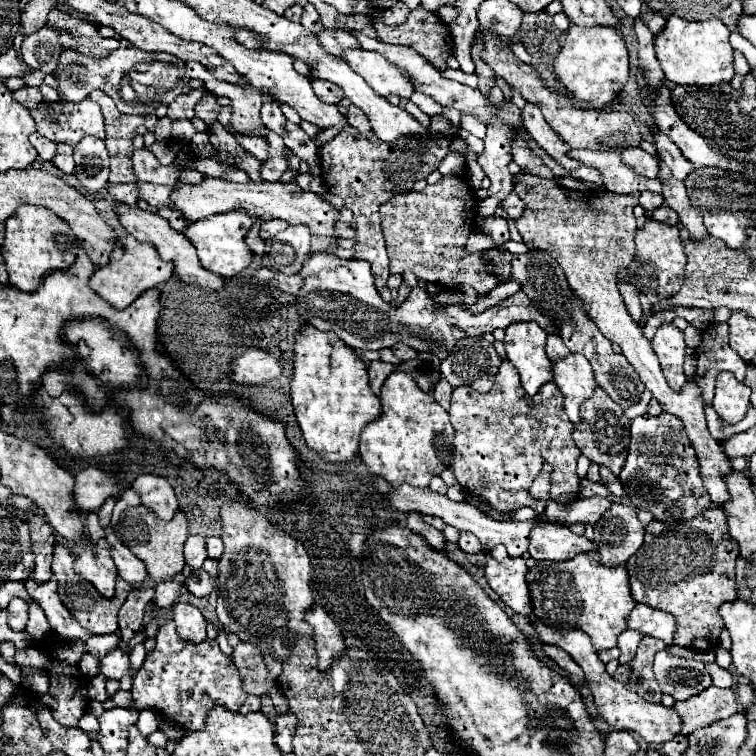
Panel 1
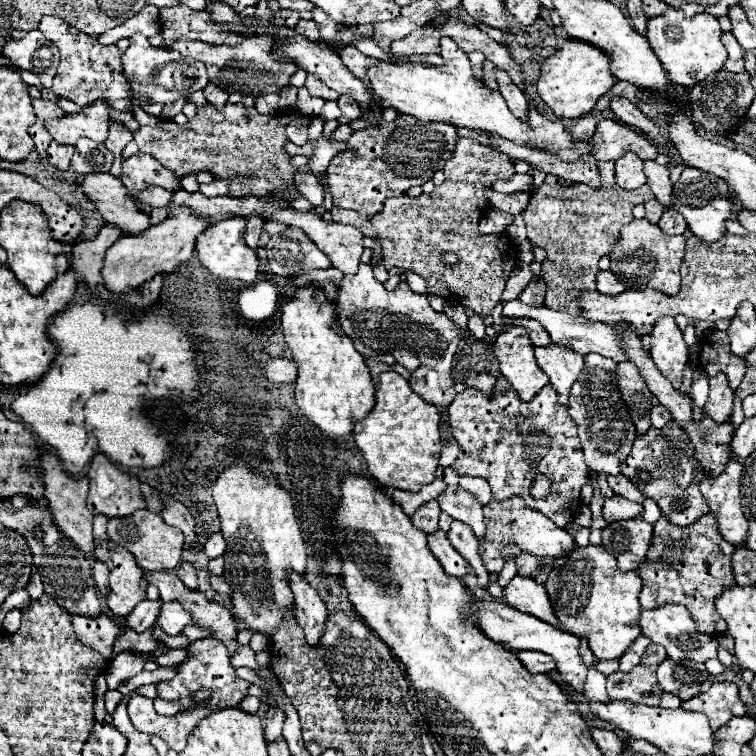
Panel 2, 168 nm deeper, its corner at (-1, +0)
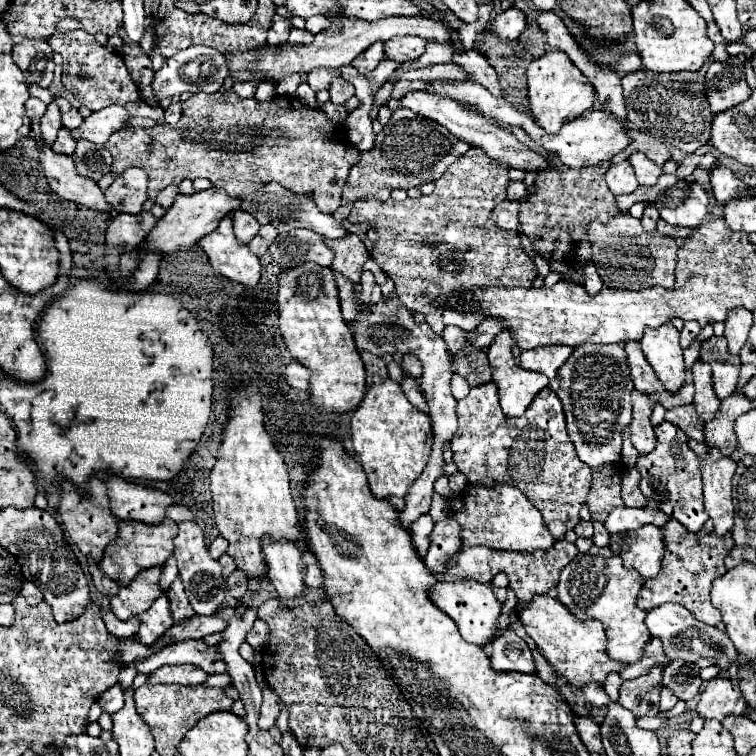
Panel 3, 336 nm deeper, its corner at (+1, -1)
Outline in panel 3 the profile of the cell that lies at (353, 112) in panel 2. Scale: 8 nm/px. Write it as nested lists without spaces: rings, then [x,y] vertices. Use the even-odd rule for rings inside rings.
[[[337,77],[337,79],[333,81],[329,93],[331,93],[331,101],[333,101],[335,105],[345,105],[351,97],[355,97],[355,87],[353,87],[351,83],[343,81],[341,77]]]

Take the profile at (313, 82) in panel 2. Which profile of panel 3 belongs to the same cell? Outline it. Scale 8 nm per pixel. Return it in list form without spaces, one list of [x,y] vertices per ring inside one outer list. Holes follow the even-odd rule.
[[[313,69],[307,75],[307,83],[311,85],[313,91],[321,91],[321,89],[329,89],[331,81],[335,77],[339,77],[339,71],[333,71],[333,69]]]

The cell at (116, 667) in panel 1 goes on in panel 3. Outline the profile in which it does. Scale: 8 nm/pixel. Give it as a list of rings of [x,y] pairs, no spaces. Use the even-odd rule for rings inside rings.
[[[163,665],[147,677],[147,683],[149,685],[161,685],[161,683],[201,685],[205,679],[207,679],[207,673],[203,669],[197,669],[195,665]]]

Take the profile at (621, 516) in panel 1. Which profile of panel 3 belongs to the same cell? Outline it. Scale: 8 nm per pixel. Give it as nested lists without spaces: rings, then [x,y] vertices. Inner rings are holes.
[[[643,525],[637,531],[613,533],[609,549],[623,559],[625,569],[635,569],[645,579],[659,573],[665,551],[663,537],[655,525]]]

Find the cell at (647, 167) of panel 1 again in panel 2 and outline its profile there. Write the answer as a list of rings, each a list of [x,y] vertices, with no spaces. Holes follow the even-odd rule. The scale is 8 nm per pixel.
[[[627,152],[615,162],[615,182],[623,190],[635,190],[645,184],[643,160],[633,152]]]

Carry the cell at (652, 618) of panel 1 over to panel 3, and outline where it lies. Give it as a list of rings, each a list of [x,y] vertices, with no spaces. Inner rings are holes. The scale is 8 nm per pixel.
[[[665,603],[661,607],[647,611],[645,625],[647,625],[651,637],[661,639],[663,651],[671,661],[683,659],[689,663],[697,663],[699,667],[717,665],[719,669],[727,669],[729,663],[737,661],[737,651],[733,649],[733,643],[729,641],[729,637],[725,633],[721,633],[717,627],[701,625],[685,607],[681,607],[677,603]]]

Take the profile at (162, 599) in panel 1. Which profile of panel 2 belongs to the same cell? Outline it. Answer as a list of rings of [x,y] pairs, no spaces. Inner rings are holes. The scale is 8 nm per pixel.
[[[143,600],[137,604],[135,610],[131,610],[125,618],[125,626],[135,630],[135,632],[145,632],[147,628],[151,628],[157,620],[159,608],[161,608],[161,600],[153,602],[153,600]]]

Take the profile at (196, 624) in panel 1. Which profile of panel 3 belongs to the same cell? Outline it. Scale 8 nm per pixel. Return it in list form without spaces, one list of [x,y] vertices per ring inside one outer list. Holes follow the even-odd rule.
[[[163,593],[139,617],[141,617],[141,629],[137,631],[137,637],[139,637],[141,643],[153,645],[165,631],[169,631],[173,627],[173,615],[171,615],[169,597]]]

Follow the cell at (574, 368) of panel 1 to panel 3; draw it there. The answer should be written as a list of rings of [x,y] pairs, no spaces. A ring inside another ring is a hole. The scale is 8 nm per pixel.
[[[545,345],[545,347],[521,351],[519,361],[521,361],[523,369],[547,375],[549,377],[549,387],[553,391],[557,391],[559,389],[557,371],[569,359],[571,353],[573,353],[573,349],[567,347],[567,345]]]

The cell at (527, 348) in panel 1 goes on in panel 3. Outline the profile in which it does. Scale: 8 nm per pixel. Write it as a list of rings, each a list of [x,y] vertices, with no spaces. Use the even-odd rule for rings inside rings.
[[[501,331],[493,343],[489,345],[489,365],[491,365],[491,371],[493,371],[493,381],[495,385],[499,387],[499,399],[501,399],[501,409],[507,417],[519,417],[525,413],[525,409],[529,407],[529,403],[533,401],[533,397],[543,389],[547,387],[547,379],[541,377],[541,373],[533,373],[533,371],[525,371],[523,367],[519,367],[519,351],[517,349],[517,343],[513,341],[511,333],[509,331]]]

